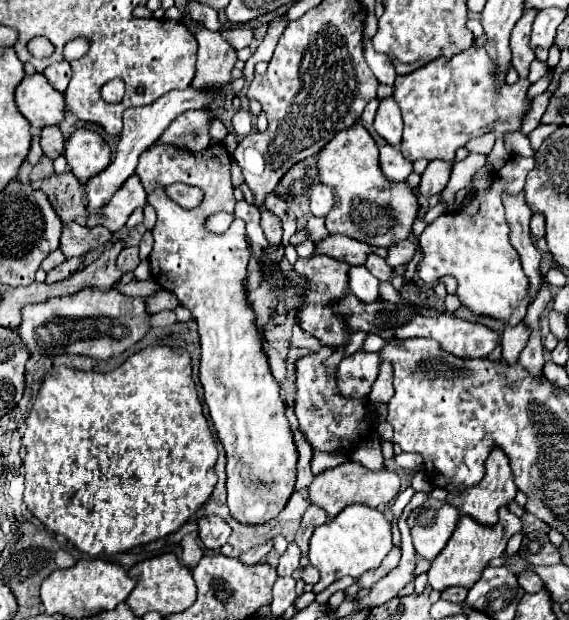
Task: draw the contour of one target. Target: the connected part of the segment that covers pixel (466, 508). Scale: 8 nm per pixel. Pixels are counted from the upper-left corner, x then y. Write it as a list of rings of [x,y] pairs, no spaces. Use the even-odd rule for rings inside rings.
[[[500,448],[492,450],[492,456],[488,456],[486,460],[486,476],[484,480],[478,484],[478,488],[468,488],[468,492],[448,492],[446,502],[456,506],[464,516],[474,518],[478,524],[486,524],[486,526],[494,526],[498,522],[498,510],[502,506],[508,506],[514,496],[516,496],[516,484],[512,480],[512,470],[508,464],[508,458],[504,456],[504,452],[500,452]]]

